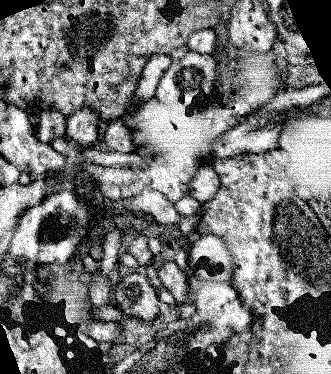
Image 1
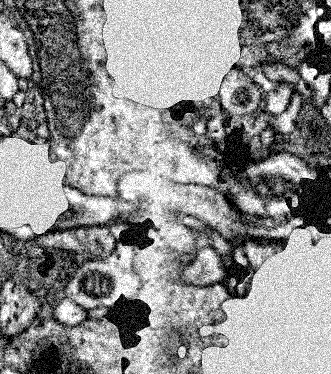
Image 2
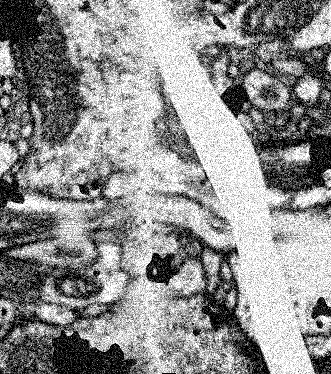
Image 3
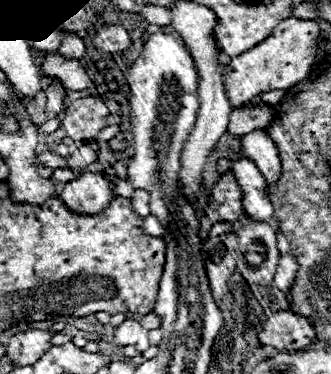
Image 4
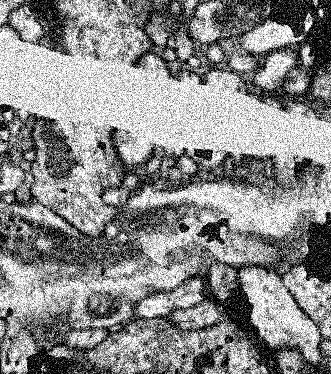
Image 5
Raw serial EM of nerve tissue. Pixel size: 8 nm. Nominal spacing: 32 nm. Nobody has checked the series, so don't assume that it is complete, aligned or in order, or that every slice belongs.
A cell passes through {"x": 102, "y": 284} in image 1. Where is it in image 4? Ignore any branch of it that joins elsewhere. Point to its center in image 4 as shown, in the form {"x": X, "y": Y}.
{"x": 74, "y": 76}

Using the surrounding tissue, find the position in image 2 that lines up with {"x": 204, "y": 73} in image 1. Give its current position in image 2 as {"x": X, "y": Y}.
{"x": 81, "y": 285}

